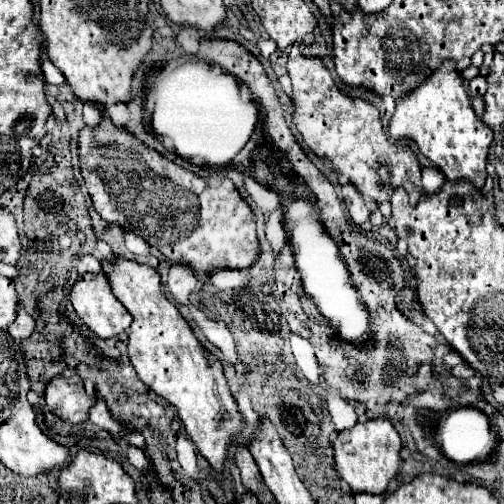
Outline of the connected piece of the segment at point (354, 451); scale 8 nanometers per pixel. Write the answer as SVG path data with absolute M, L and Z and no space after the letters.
M374 418L368 422L358 422L354 428L344 430L338 434L334 448L334 462L336 472L340 478L350 486L354 494L368 492L368 494L384 494L390 480L396 478L400 468L400 450L402 440L396 432L396 428L386 418Z

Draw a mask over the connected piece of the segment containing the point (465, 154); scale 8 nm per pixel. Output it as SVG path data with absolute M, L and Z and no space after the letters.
M444 62L426 82L422 82L422 86L418 86L418 90L404 94L396 102L388 132L392 138L412 138L420 152L438 166L448 180L468 178L478 188L484 186L492 130L474 114L464 78L460 70L454 70L454 62Z

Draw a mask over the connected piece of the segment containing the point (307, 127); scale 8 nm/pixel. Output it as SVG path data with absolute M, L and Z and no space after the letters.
M296 46L290 50L288 74L294 88L294 124L298 132L302 132L310 150L320 158L328 158L362 196L384 202L388 200L388 188L404 186L410 194L410 204L414 206L424 190L420 180L420 162L408 146L400 146L386 136L378 108L368 100L352 100L344 94L338 84L334 84L324 62L316 56L300 54Z

